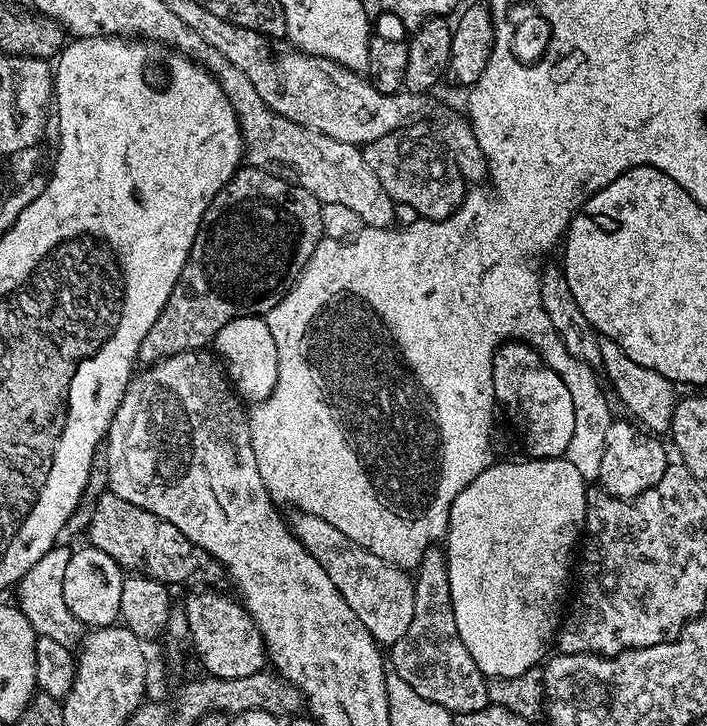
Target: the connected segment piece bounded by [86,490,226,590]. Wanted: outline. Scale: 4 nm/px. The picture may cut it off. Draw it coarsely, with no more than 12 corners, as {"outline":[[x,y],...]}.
{"outline":[[97,500],[86,538],[121,569],[212,590],[223,564],[178,526]]}

